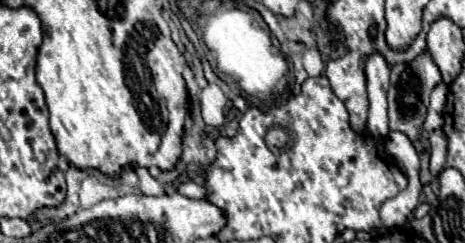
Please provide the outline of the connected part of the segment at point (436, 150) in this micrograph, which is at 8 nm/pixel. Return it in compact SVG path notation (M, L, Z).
M442 128L434 130L430 134L430 174L436 178L446 164L446 154L448 154L448 138L442 132Z

